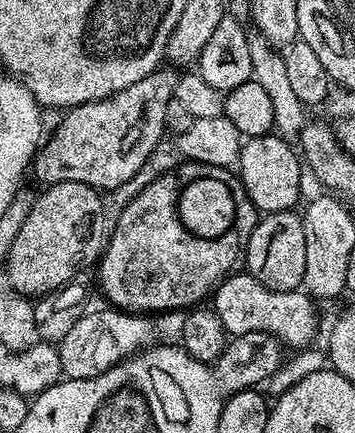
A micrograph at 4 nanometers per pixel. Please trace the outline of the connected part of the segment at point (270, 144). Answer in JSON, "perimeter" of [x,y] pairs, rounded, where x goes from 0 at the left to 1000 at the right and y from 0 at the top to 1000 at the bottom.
{"perimeter":[[[746,307],[741,316],[696,316],[679,328],[665,374],[665,393],[682,406],[682,427],[704,453],[704,464],[730,483],[730,494],[786,492],[803,483],[825,485],[839,453],[851,446],[851,400],[856,381],[814,323]]]}

